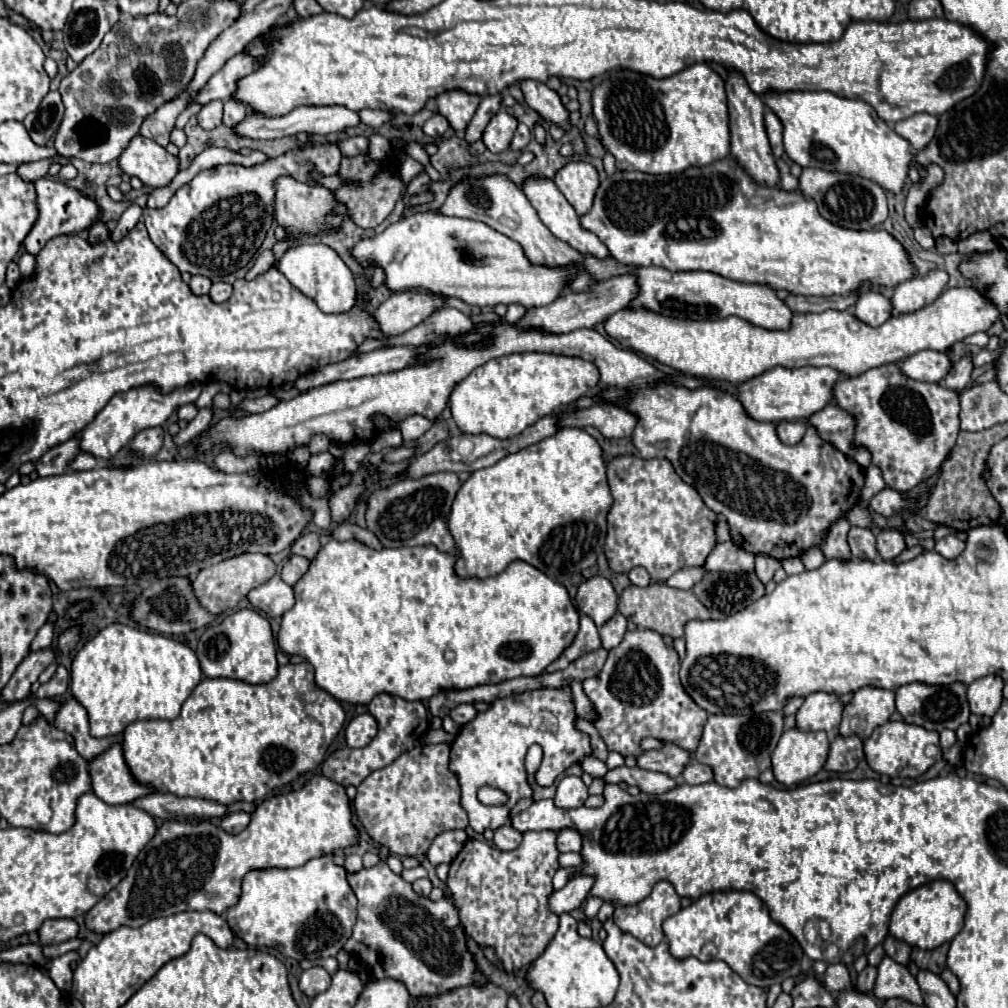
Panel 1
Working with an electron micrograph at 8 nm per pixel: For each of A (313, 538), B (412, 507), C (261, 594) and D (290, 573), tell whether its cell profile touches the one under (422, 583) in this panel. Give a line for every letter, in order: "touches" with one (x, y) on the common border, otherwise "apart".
A: touches (315, 554)
B: touches (421, 545)
C: touches (293, 603)
D: touches (303, 573)

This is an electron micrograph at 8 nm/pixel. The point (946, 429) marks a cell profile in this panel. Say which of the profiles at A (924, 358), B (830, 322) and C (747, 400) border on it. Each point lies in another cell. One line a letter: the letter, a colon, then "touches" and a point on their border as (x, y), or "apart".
A: touches (914, 378)
B: touches (869, 369)
C: touches (832, 388)

